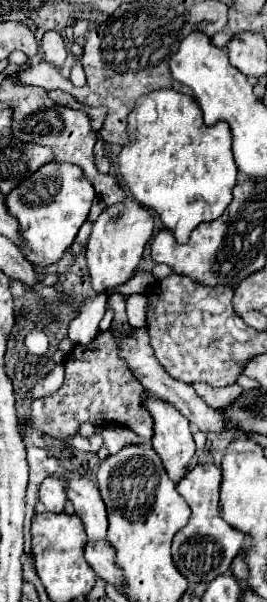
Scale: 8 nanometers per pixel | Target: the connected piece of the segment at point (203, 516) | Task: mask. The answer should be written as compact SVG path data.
M197 464L177 484L177 492L185 498L185 502L191 508L191 518L187 526L181 528L173 538L173 562L189 582L209 584L213 578L225 574L233 558L245 548L247 542L247 536L243 532L229 526L221 518L219 486L221 486L221 470L215 464Z

